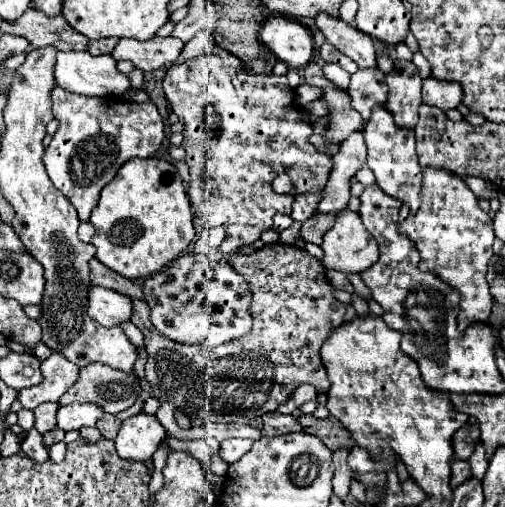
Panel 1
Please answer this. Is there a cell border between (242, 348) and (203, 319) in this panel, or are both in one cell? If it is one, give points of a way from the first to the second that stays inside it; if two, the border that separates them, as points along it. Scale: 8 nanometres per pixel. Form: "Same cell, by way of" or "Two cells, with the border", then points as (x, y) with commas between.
Two cells, with the border (169, 339), (185, 345), (207, 343), (211, 347), (240, 339), (248, 335), (250, 328), (252, 328), (252, 315), (249, 311), (250, 305)

